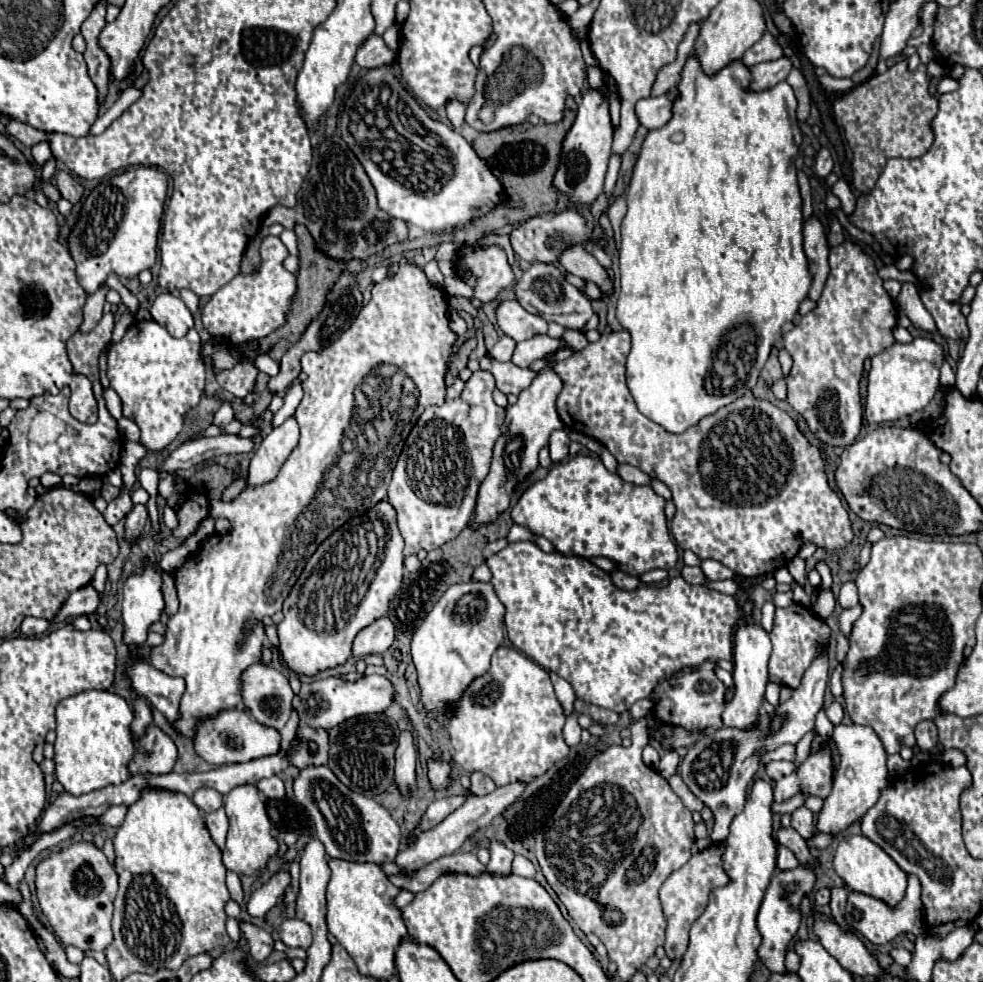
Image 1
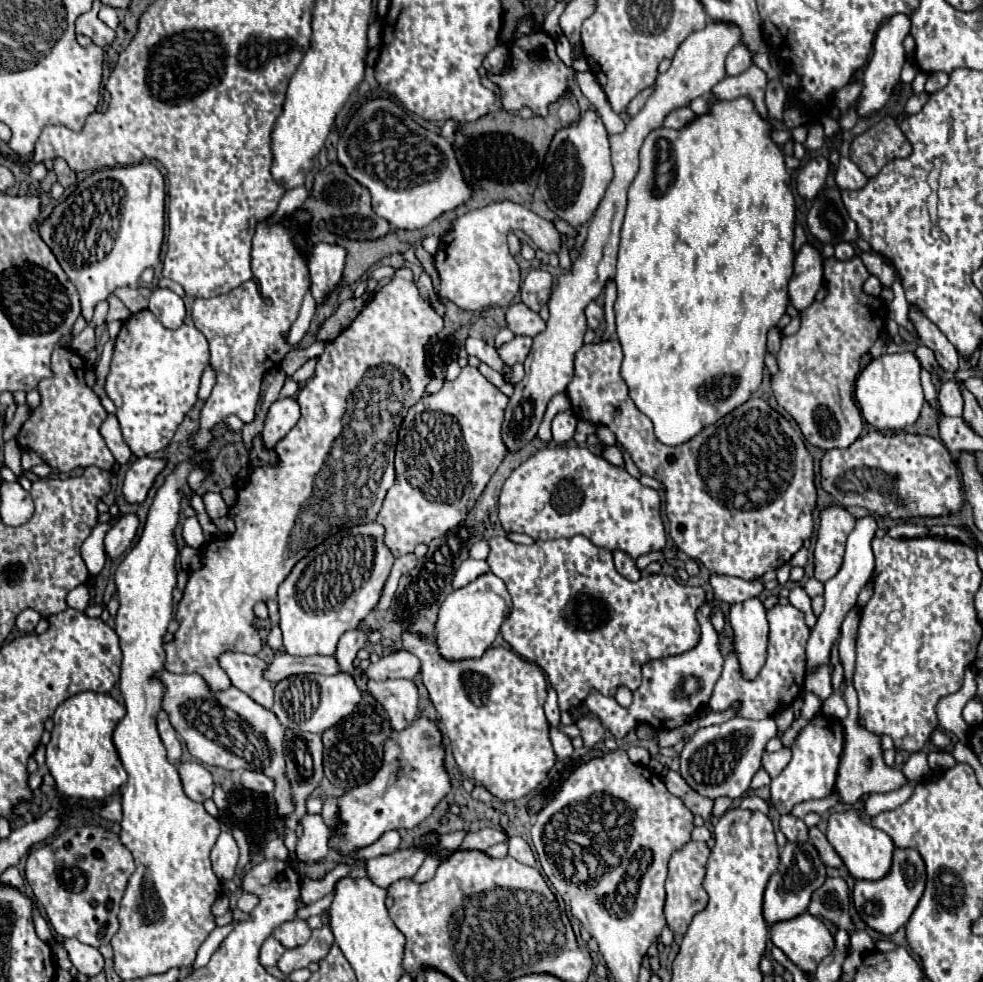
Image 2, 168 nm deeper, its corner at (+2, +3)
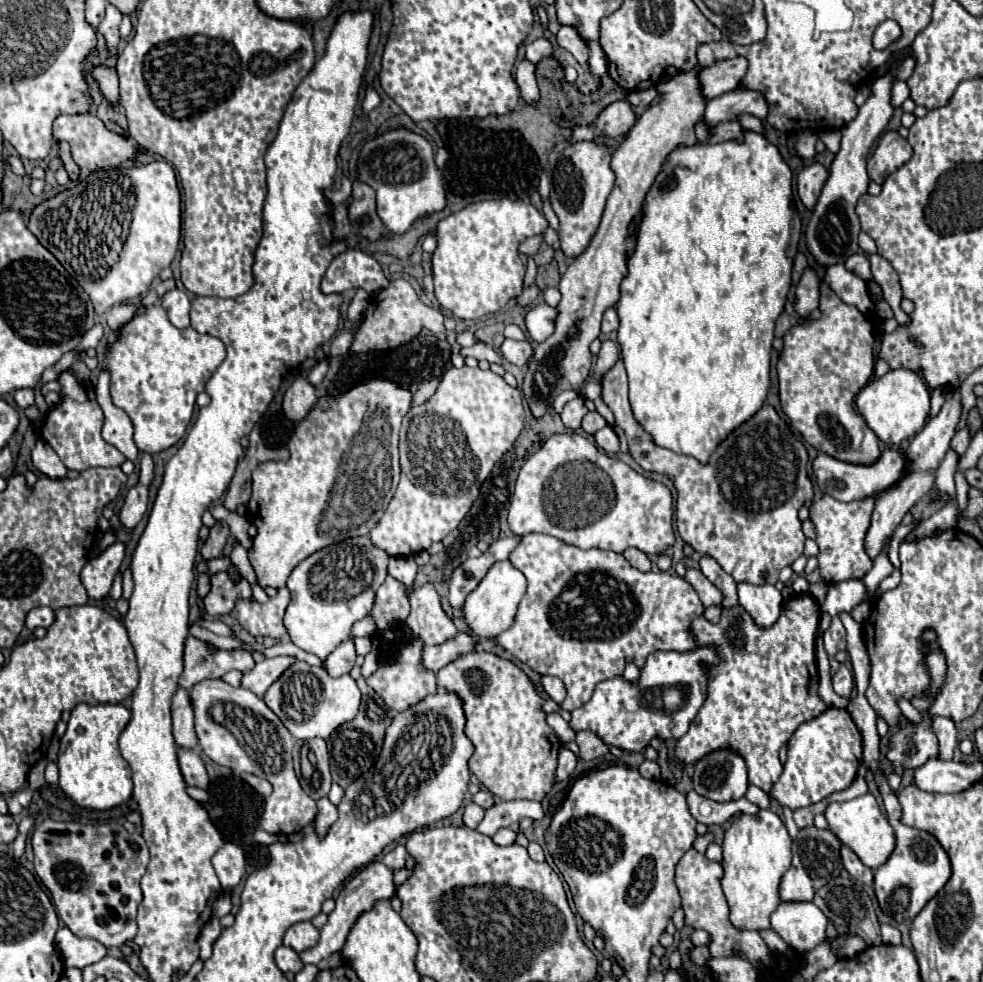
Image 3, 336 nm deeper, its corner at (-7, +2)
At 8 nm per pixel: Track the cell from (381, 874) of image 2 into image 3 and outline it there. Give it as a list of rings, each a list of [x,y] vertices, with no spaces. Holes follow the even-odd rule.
[[[372,861],[370,865],[366,865],[362,871],[358,871],[356,875],[352,875],[348,879],[348,883],[344,885],[344,889],[340,891],[338,899],[336,899],[336,909],[328,915],[328,923],[320,929],[320,941],[302,951],[300,953],[300,961],[302,963],[312,963],[316,965],[318,961],[334,955],[334,953],[340,953],[342,947],[344,947],[344,941],[346,941],[346,935],[348,931],[352,929],[356,917],[368,909],[372,909],[372,905],[380,899],[390,899],[394,895],[396,887],[394,887],[394,871],[390,867],[386,867],[382,861]]]

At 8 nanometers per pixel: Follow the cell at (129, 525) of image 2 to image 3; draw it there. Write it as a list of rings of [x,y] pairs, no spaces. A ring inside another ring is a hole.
[[[116,541],[102,555],[92,557],[88,561],[88,565],[82,569],[80,579],[82,579],[90,599],[104,599],[108,595],[112,581],[122,565],[124,551],[126,551],[126,543]]]

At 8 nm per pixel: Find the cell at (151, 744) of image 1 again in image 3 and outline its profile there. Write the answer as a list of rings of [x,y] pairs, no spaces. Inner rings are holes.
[[[178,689],[172,699],[172,723],[174,723],[174,739],[180,749],[194,749],[198,745],[194,731],[194,713],[188,699],[186,689]]]

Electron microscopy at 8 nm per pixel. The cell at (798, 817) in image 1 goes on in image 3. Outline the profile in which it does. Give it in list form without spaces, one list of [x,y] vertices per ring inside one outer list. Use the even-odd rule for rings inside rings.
[[[842,845],[840,853],[842,853],[842,865],[844,865],[844,869],[846,869],[856,881],[862,881],[864,885],[872,885],[872,881],[874,881],[872,873],[870,873],[870,869],[856,857],[856,853],[854,853],[852,849],[848,849],[846,845]]]

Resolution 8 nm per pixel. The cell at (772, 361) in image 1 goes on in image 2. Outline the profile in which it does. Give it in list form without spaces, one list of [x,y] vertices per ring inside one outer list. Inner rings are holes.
[[[773,326],[773,328],[769,330],[769,334],[767,334],[767,348],[769,348],[769,352],[771,352],[771,354],[775,354],[775,356],[777,356],[779,346],[781,346],[781,328]]]

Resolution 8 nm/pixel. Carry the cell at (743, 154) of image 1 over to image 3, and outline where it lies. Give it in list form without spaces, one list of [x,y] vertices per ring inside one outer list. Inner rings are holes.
[[[746,131],[744,141],[724,141],[716,145],[678,145],[662,163],[656,181],[646,193],[640,215],[630,225],[630,235],[636,239],[634,253],[628,255],[628,275],[620,285],[620,301],[616,305],[620,327],[618,343],[622,359],[626,365],[630,381],[630,405],[636,421],[652,435],[654,443],[666,449],[672,449],[682,455],[692,455],[700,463],[708,463],[712,449],[732,431],[736,425],[742,425],[752,413],[756,413],[770,387],[770,351],[774,341],[774,323],[784,311],[786,295],[792,285],[792,263],[798,251],[798,241],[802,233],[800,215],[794,215],[792,205],[792,171],[780,155],[778,147],[772,145],[764,135]]]

